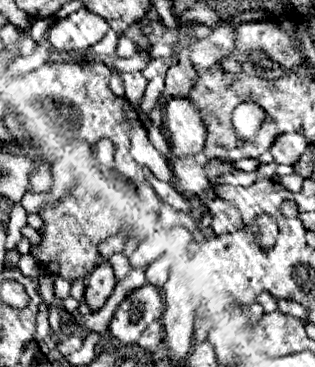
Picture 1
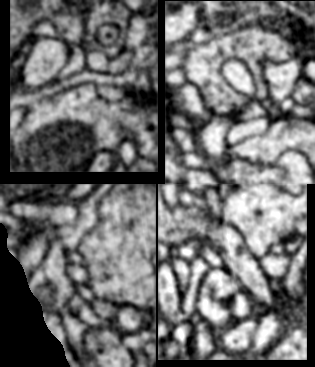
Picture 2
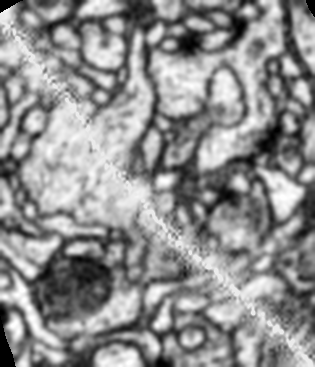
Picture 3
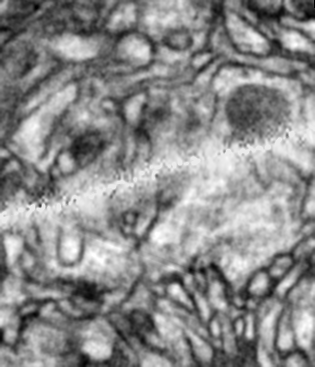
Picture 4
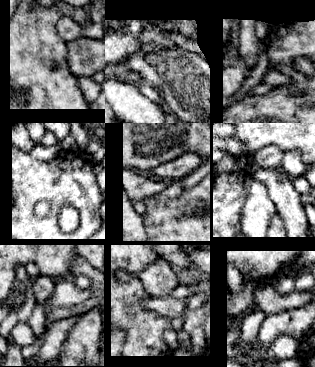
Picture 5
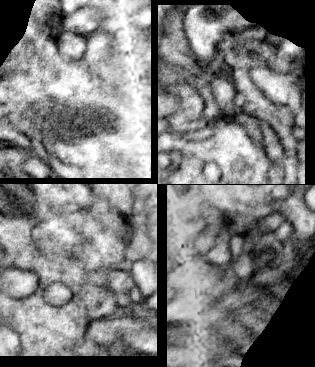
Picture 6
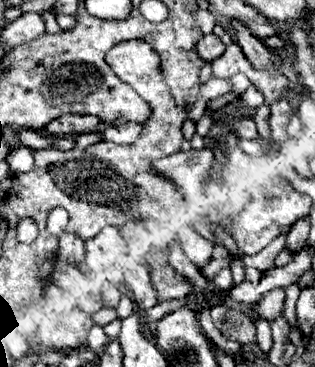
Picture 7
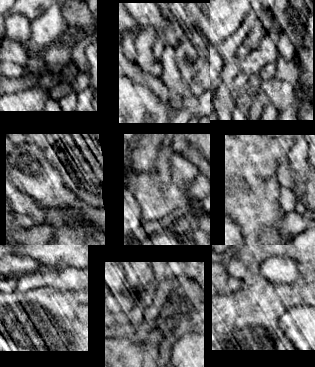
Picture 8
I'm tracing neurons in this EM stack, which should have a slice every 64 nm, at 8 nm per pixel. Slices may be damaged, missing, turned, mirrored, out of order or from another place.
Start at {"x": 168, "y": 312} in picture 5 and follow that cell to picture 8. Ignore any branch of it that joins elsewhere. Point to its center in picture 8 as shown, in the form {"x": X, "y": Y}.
{"x": 294, "y": 223}

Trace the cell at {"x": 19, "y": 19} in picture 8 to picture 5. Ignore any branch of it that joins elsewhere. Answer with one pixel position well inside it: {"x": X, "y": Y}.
{"x": 269, "y": 157}

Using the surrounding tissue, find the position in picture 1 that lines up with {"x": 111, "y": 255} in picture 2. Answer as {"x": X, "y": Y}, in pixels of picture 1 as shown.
{"x": 59, "y": 221}

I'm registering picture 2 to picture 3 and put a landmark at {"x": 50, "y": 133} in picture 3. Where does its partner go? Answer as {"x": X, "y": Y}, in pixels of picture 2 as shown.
{"x": 131, "y": 295}

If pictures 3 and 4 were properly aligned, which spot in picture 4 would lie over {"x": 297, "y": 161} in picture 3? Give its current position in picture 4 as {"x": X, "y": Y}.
{"x": 7, "y": 170}

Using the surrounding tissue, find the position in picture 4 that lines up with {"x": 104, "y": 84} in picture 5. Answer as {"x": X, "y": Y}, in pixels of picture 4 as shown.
{"x": 128, "y": 227}

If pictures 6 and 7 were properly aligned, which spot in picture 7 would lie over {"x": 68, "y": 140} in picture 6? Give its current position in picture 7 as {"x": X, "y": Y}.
{"x": 104, "y": 164}

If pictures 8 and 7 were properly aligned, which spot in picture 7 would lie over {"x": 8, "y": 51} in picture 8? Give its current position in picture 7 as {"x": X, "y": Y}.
{"x": 64, "y": 272}

